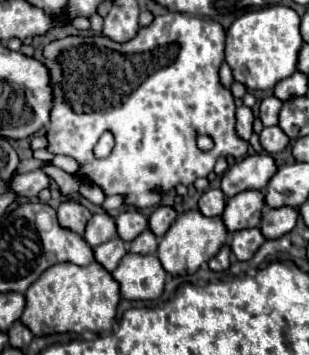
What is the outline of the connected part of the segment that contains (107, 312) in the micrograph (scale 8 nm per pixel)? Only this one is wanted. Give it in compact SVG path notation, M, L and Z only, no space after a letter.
M90 263L86 267L54 265L54 269L48 269L34 285L30 285L24 297L26 307L20 321L36 337L44 337L50 333L82 335L82 331L112 331L112 321L116 317L116 307L120 301L118 283L98 263Z

